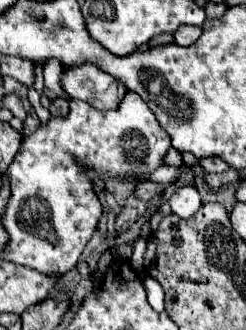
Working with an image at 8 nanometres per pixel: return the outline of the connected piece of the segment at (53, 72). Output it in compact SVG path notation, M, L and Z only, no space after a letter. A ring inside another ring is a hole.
M46 60L44 62L44 84L50 92L54 92L58 98L68 98L64 88L62 88L62 76L64 76L64 66L58 64L58 60Z

